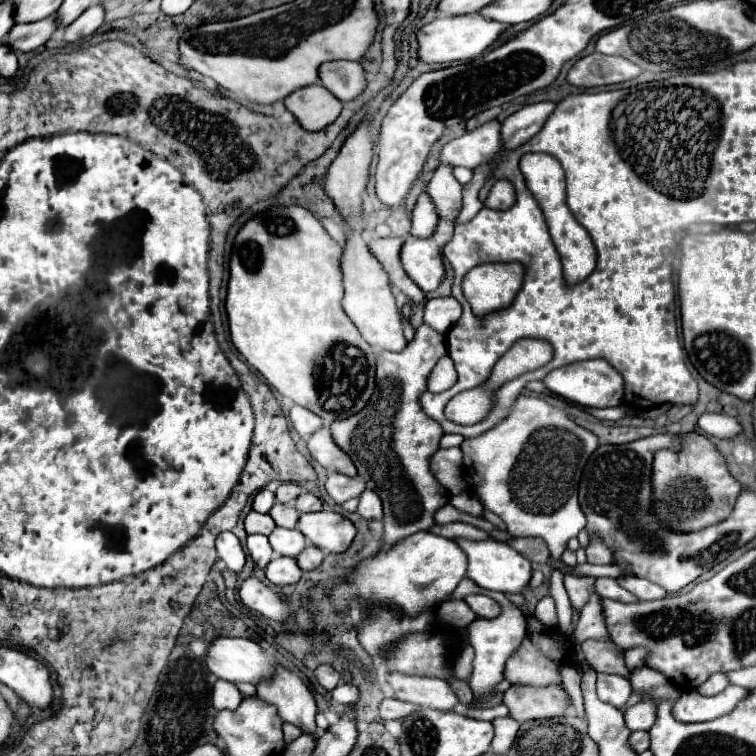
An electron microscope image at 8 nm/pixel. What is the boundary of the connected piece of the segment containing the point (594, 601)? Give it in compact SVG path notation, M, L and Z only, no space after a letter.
M592 591L588 603L582 607L578 627L574 631L574 639L604 639L606 637L606 619L602 619L602 599L596 591Z

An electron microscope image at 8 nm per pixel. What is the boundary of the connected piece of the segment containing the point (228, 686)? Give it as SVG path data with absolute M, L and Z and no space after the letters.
M216 681L214 689L212 689L212 705L222 711L222 709L236 709L242 703L244 695L238 691L236 685L232 685L230 681Z

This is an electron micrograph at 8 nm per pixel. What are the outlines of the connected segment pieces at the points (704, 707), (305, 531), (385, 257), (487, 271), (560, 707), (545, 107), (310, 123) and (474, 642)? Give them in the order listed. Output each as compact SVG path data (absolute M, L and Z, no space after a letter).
M730 685L730 687L726 687L726 691L722 691L714 697L698 695L696 689L690 689L690 691L684 691L682 697L674 703L672 715L674 715L674 719L678 719L682 723L712 721L716 717L726 715L730 709L734 709L746 695L748 695L748 691L738 685Z
M334 511L304 513L296 529L324 553L344 553L356 535L354 523Z
M398 237L374 239L374 241L368 243L368 249L382 263L382 267L386 269L386 273L390 277L390 285L394 285L402 293L406 293L412 303L424 305L426 295L420 291L420 287L416 283L412 283L412 279L406 275L406 271L400 265L400 247L402 247L402 243L404 243L404 239L398 239Z
M520 263L478 265L466 273L462 291L472 311L482 315L512 303L522 285L524 267Z
M510 687L504 693L504 705L516 721L564 717L570 711L568 693L558 687Z
M544 101L544 103L534 103L534 105L526 105L520 111L512 113L504 123L502 123L502 139L504 139L504 147L514 149L522 143L526 143L528 139L532 139L544 125L544 121L548 119L548 115L552 113L554 103L552 101Z
M310 85L294 91L284 99L284 105L308 131L322 131L332 125L342 111L342 103L322 85Z
M462 579L458 583L458 587L452 591L452 595L448 599L464 599L470 594L485 594L494 601L498 601L501 607L500 615L483 623L482 618L476 618L468 626L469 644L474 647L474 669L472 675L468 679L474 695L484 695L488 691L494 689L494 685L498 685L500 681L504 681L504 669L506 669L506 659L510 659L510 655L514 655L514 651L518 651L518 647L522 645L522 639L526 637L526 615L508 599L503 593L488 591L478 587L474 581L470 579Z

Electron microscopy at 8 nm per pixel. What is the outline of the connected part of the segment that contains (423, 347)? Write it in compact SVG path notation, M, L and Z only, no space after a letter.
M420 325L414 339L400 353L382 351L378 355L376 391L370 403L356 415L334 421L332 437L354 461L358 475L374 489L384 505L384 545L390 549L400 539L418 531L428 531L434 525L434 515L450 503L450 493L434 479L428 469L430 455L438 449L442 427L430 419L418 405L418 395L426 391L426 377L442 355L446 355L446 337Z

